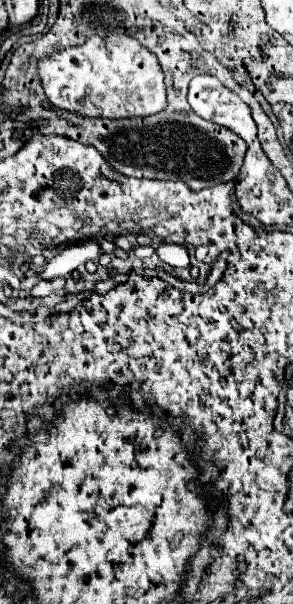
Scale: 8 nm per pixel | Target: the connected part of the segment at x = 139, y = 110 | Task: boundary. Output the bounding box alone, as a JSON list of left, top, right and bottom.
[37,34,167,118]

